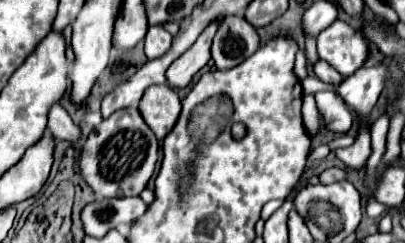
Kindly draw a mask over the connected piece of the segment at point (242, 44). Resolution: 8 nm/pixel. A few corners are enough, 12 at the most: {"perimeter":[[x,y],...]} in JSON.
{"perimeter":[[226,16],[212,42],[212,60],[228,70],[260,46],[244,16]]}

